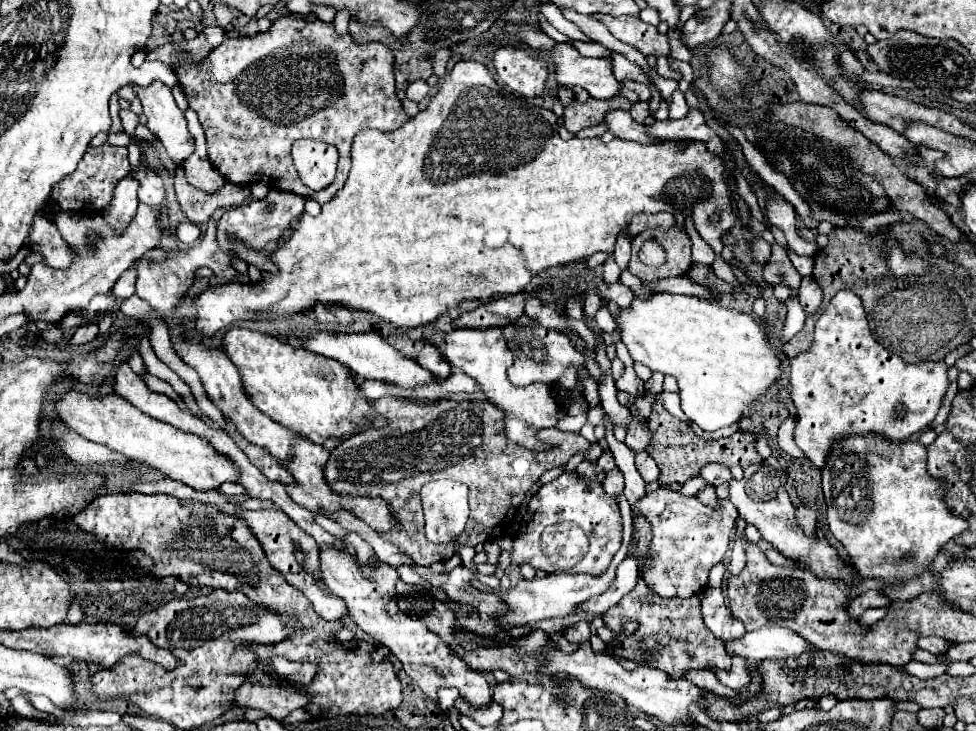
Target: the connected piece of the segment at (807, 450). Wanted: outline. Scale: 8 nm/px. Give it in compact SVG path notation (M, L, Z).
M840 291L832 297L826 311L816 321L814 343L808 351L790 359L790 385L792 399L796 405L796 427L794 427L794 443L804 451L804 455L818 467L824 467L828 457L828 449L832 441L850 437L850 435L874 435L878 439L900 443L916 433L924 431L934 417L938 415L946 391L950 387L948 381L948 365L944 361L924 361L924 363L904 363L898 355L888 353L870 333L868 319L862 307L862 301L852 291Z

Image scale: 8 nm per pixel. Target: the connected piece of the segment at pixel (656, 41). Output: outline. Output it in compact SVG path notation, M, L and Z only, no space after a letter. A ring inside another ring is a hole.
M594 13L594 19L602 21L616 39L636 47L644 57L670 57L668 35L662 35L654 25L646 25L634 17L612 17L604 13Z

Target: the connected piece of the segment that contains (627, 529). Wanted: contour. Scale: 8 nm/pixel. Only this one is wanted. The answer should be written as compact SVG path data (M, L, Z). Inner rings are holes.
M624 494L618 496L619 509L623 521L623 541L621 548L613 557L606 573L600 577L592 575L572 575L572 573L558 573L558 575L546 575L544 579L532 579L532 581L520 581L516 587L508 591L504 601L510 605L510 611L500 615L498 619L510 623L510 625L524 625L530 621L540 621L540 619L550 619L550 617L566 617L574 611L574 607L590 597L596 597L608 589L608 585L615 579L615 569L628 555L628 544L632 537L632 516L631 509Z

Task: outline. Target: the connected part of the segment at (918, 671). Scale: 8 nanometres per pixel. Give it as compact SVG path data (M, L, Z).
M912 660L906 663L902 669L904 669L906 673L912 673L913 676L920 677L920 679L928 679L947 674L949 666L950 665L928 664Z

